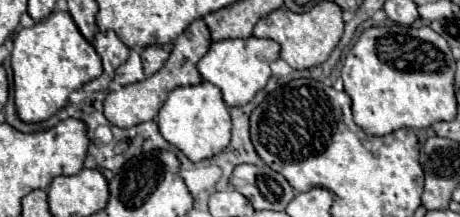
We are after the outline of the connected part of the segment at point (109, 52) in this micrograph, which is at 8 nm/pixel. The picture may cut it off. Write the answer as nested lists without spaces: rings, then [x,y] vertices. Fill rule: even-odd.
[[[98,32],[94,37],[93,44],[96,46],[96,52],[98,52],[100,60],[102,60],[104,72],[102,72],[100,78],[88,82],[88,84],[84,86],[84,90],[86,90],[86,92],[102,92],[102,90],[106,90],[108,84],[112,82],[114,70],[116,70],[120,64],[126,62],[126,58],[128,58],[128,48],[126,48],[124,44],[120,44],[120,40],[118,40],[118,36],[116,36],[114,32],[108,32],[108,34]]]

